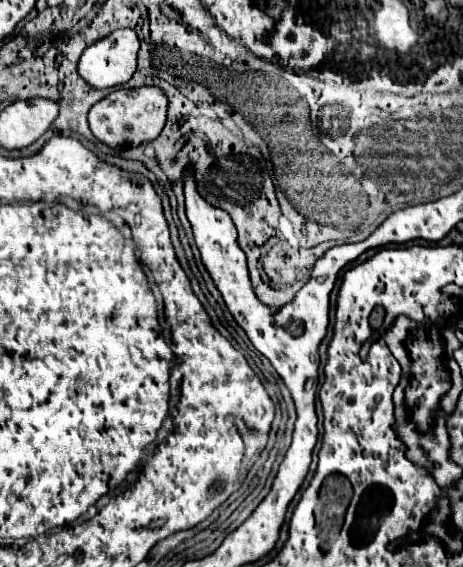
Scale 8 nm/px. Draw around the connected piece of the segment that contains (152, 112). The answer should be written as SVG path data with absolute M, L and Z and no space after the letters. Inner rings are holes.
M144 86L138 90L116 90L100 100L88 112L88 124L92 134L110 148L124 148L124 146L140 146L158 138L166 122L166 108L168 100L160 88Z

